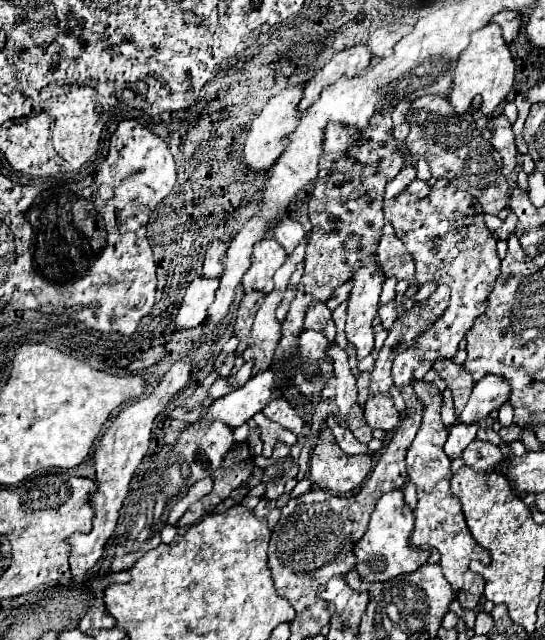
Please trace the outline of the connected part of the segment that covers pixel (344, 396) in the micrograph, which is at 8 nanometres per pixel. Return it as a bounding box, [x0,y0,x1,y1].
[325,345,357,421]

